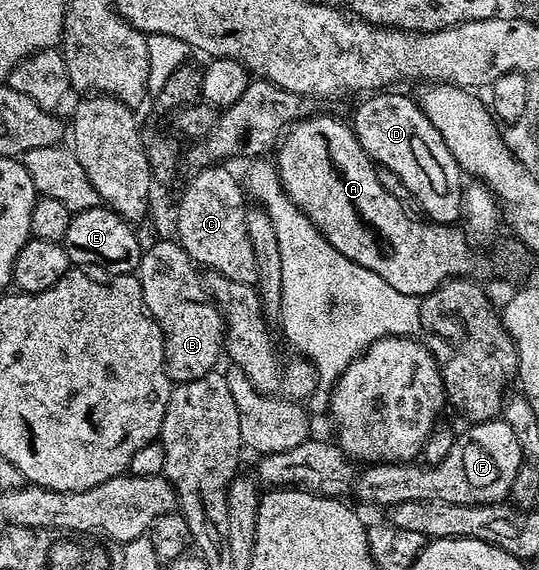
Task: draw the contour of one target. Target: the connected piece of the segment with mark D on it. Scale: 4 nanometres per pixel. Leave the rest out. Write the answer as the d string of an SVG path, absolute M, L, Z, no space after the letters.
M382 90L363 99L366 101L355 110L354 120L352 119L354 135L358 137L360 146L370 155L375 165L382 165L398 174L411 194L416 194L416 198L418 194L419 206L427 212L427 217L432 218L433 223L453 225L457 221L454 219L464 212L464 173L458 167L452 150L448 150L444 138L440 138L440 130L436 130L436 126L428 122L421 107L415 101L413 104L408 97L394 91L398 90Z

